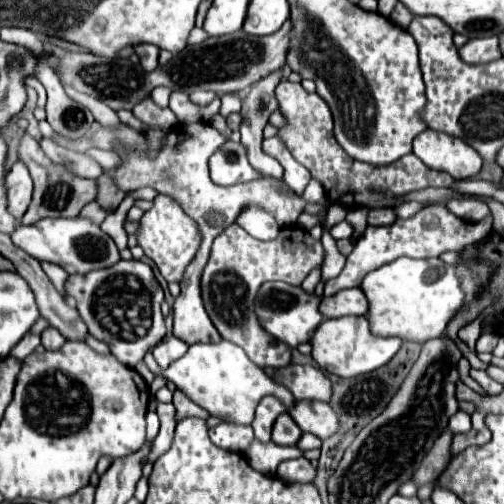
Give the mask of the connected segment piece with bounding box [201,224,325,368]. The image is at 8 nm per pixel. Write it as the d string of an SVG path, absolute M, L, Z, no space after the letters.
M231 224L211 246L211 258L201 274L201 296L205 310L225 340L241 346L245 354L261 368L281 368L291 362L291 350L283 342L271 338L261 330L255 316L253 300L259 286L267 280L297 280L291 284L301 284L311 270L321 268L325 250L319 240L301 226L287 226L275 240L263 242L249 236L239 224Z

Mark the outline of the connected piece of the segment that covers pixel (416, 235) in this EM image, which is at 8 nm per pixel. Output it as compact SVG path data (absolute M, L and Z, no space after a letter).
M445 204L427 206L419 214L407 220L397 220L393 226L367 226L365 234L355 242L353 252L347 256L345 268L337 278L331 278L325 282L325 296L333 296L335 292L343 288L355 288L361 284L365 274L371 270L377 270L383 264L389 264L401 256L409 258L435 258L443 252L461 252L465 246L471 246L479 242L483 236L487 236L493 230L493 216L485 216L479 222L465 222L453 212L445 208Z

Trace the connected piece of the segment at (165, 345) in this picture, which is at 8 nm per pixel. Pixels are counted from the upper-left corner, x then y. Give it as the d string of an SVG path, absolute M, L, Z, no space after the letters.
M169 336L165 340L161 340L155 348L153 348L153 356L157 360L157 364L161 368L167 368L171 362L175 362L177 358L181 358L187 352L187 344L175 336Z

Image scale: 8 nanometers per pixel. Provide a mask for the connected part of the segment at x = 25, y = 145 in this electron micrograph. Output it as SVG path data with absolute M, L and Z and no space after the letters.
M29 134L21 140L19 146L19 154L21 154L21 162L27 164L31 178L35 182L35 192L33 192L33 200L31 206L27 210L27 214L23 216L23 224L31 224L37 222L41 218L73 218L81 212L81 208L89 202L95 200L97 194L97 180L87 180L87 178L79 178L77 174L71 174L71 170L67 170L65 166L55 166L39 148L39 142L35 138L31 138Z

